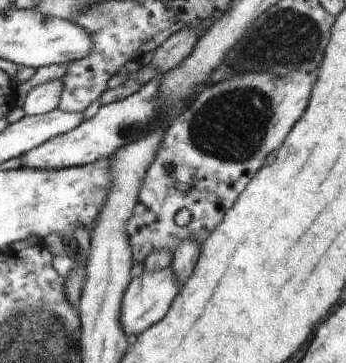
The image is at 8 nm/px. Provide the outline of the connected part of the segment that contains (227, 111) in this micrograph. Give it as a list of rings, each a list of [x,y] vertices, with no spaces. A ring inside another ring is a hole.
[[[317,69],[311,73],[291,71],[285,77],[245,71],[211,84],[190,101],[166,130],[155,162],[149,165],[143,179],[137,206],[127,223],[126,233],[133,253],[132,265],[144,262],[154,250],[174,251],[186,238],[193,238],[201,244],[221,224],[225,213],[235,204],[247,183],[263,167],[267,155],[283,145],[295,123],[301,119],[307,109],[316,77]],[[182,209],[190,211],[192,216],[191,223],[185,227],[175,223],[175,217]]]

